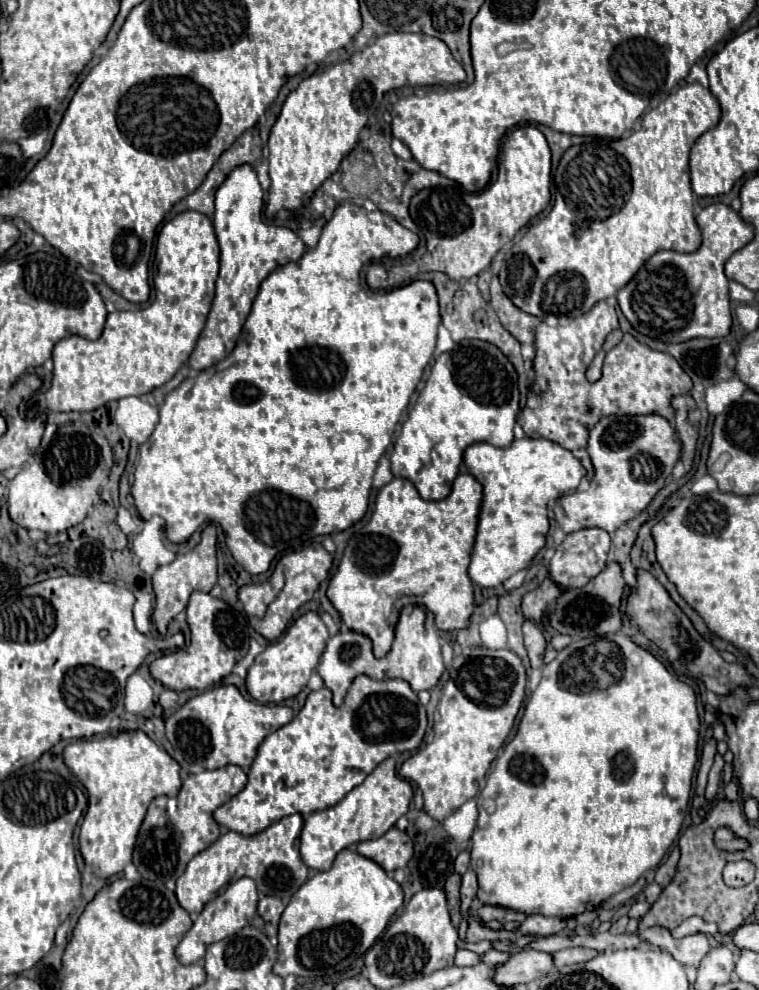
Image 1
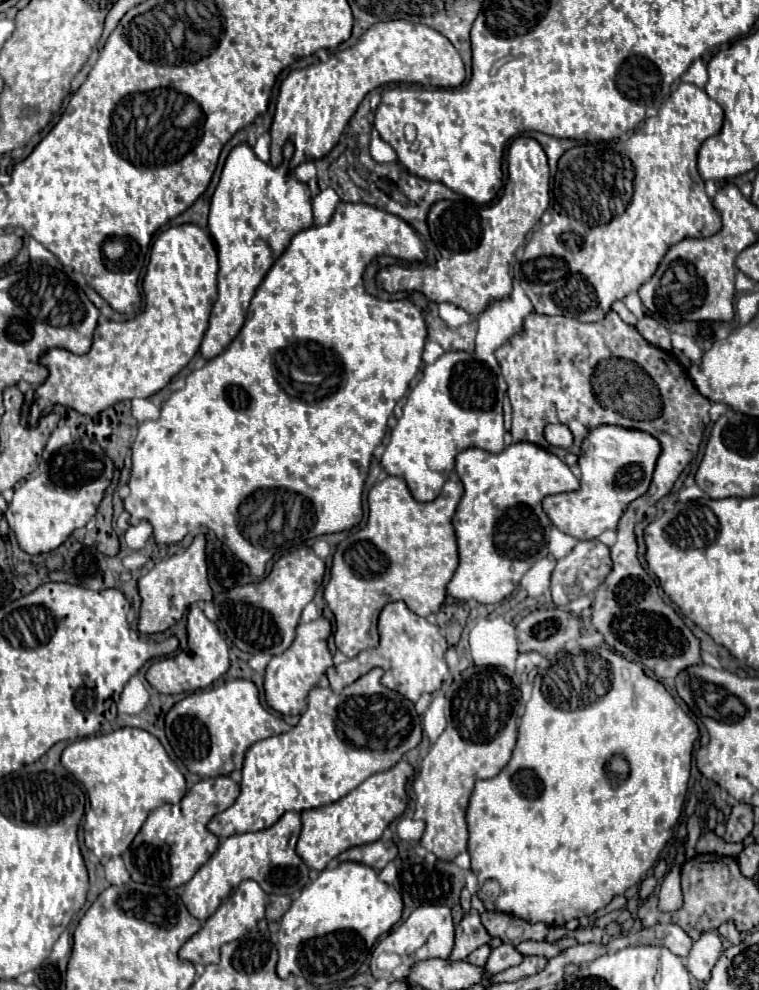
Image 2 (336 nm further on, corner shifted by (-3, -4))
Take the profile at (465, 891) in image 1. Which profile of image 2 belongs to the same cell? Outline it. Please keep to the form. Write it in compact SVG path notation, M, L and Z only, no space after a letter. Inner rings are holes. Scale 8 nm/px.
M470 909L464 919L456 925L456 945L450 955L452 961L466 959L474 949L478 949L484 943L490 943L492 935L484 929L480 923L480 915L476 909Z

